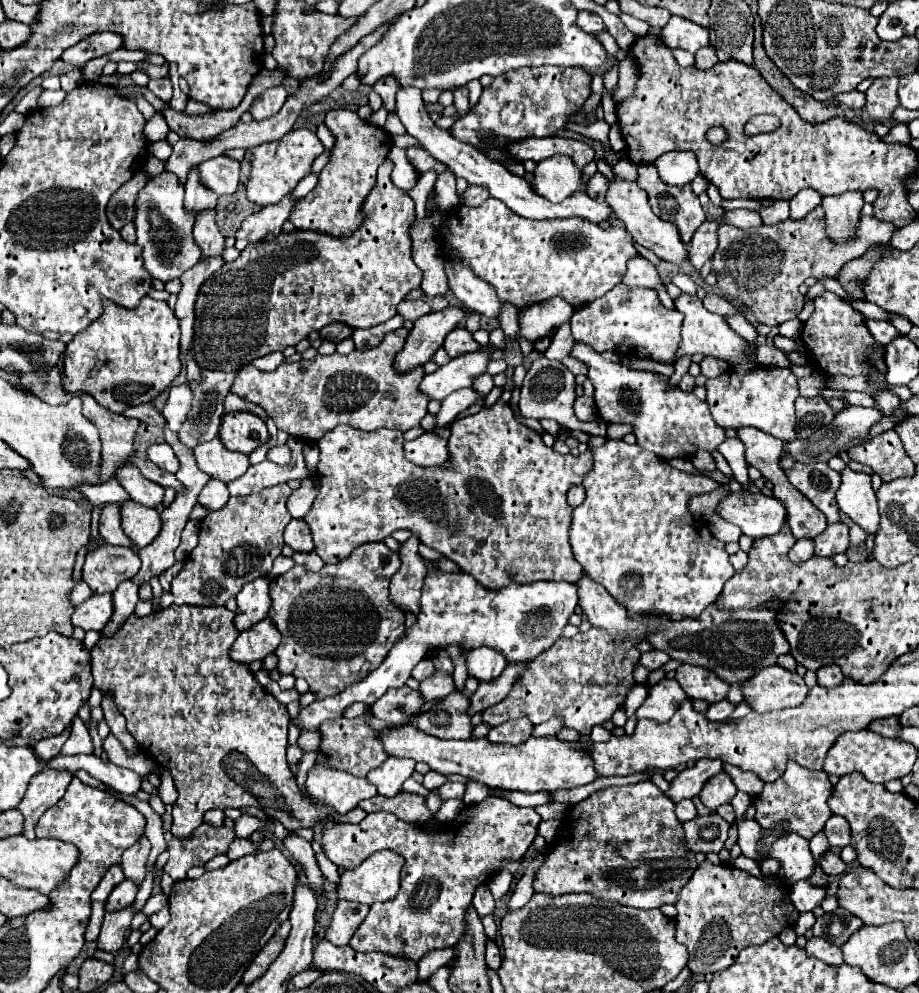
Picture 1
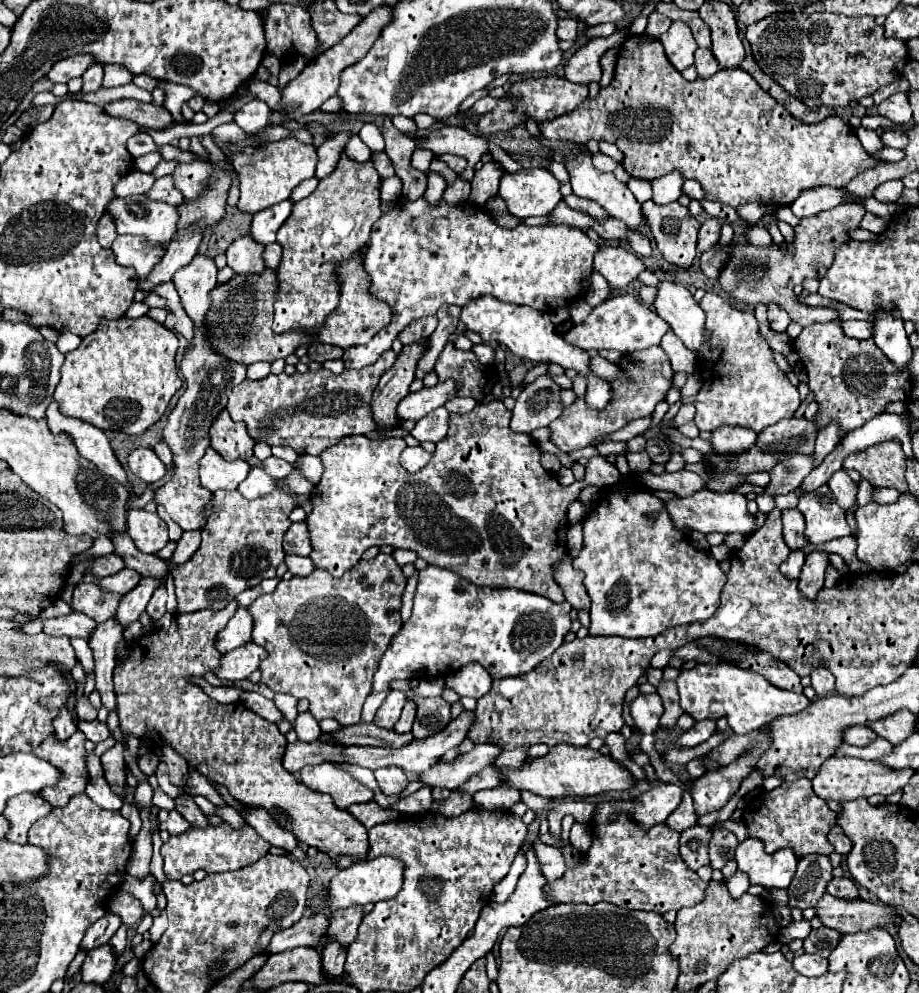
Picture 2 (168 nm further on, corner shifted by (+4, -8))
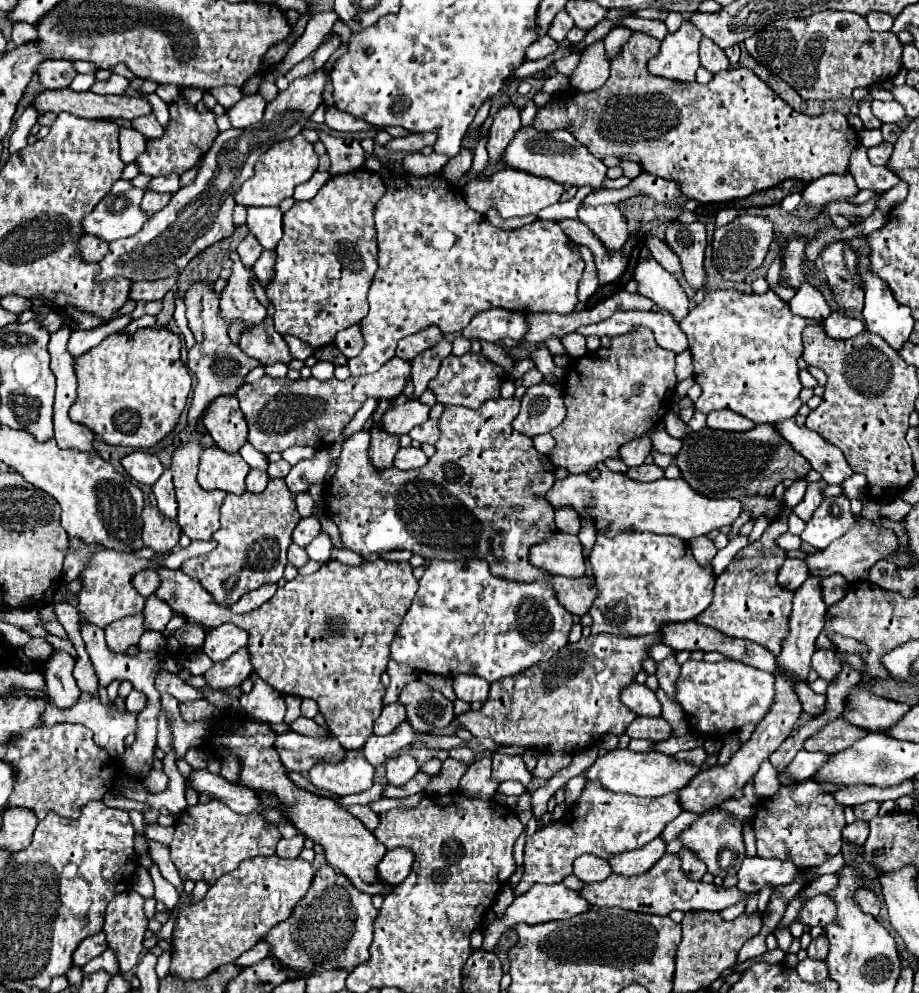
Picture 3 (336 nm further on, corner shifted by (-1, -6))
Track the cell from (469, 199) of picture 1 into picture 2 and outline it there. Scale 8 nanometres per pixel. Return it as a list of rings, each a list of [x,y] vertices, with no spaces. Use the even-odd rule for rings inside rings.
[[[485,164],[481,170],[475,172],[475,178],[471,182],[469,202],[475,206],[485,206],[485,202],[497,194],[499,180],[501,180],[501,170],[495,164]]]

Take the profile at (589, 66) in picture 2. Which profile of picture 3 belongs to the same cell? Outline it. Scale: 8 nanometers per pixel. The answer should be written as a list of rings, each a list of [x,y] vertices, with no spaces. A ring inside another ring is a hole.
[[[570,54],[570,56],[564,56],[560,60],[554,62],[554,68],[558,74],[564,74],[564,76],[570,76],[574,72],[574,68],[578,66],[580,62],[580,56],[578,54]]]

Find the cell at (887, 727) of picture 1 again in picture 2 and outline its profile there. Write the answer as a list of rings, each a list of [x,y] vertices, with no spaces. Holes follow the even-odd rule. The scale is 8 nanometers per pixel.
[[[851,726],[843,734],[843,742],[853,746],[867,746],[877,738],[877,732],[871,732],[869,726]]]

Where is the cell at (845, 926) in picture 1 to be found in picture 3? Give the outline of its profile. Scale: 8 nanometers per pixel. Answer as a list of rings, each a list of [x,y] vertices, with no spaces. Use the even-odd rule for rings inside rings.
[[[822,934],[820,938],[812,940],[812,944],[808,946],[808,956],[816,960],[824,960],[826,954],[828,954],[828,938]]]

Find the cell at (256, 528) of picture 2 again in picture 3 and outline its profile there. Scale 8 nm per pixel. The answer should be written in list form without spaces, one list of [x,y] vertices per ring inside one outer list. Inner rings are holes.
[[[270,480],[266,490],[260,494],[228,494],[222,504],[222,526],[214,534],[218,548],[210,554],[186,560],[182,572],[200,580],[218,604],[232,606],[246,592],[252,592],[262,584],[276,584],[282,578],[286,550],[292,544],[292,530],[298,520],[300,514],[296,512],[294,496],[284,480]]]

